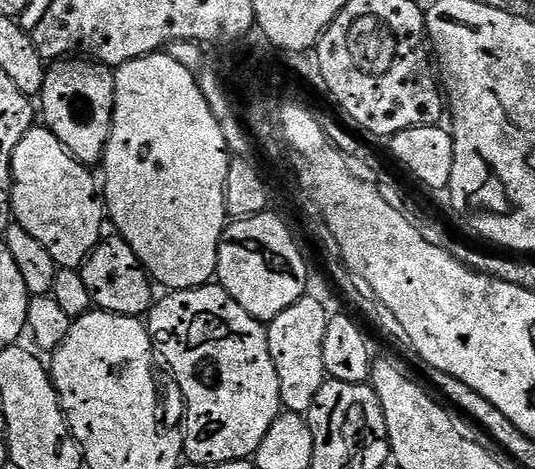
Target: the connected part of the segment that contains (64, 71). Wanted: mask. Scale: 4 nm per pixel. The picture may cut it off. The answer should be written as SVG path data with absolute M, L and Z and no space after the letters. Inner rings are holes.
M59 59L46 70L44 87L40 94L40 117L45 128L60 139L60 143L77 161L87 167L94 167L101 162L102 153L110 138L110 128L114 118L114 69L93 59Z

